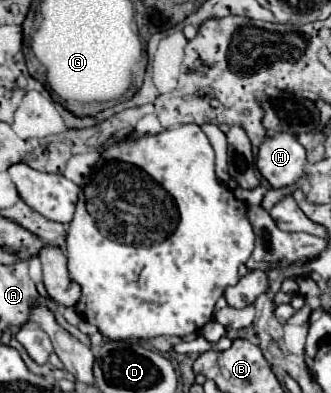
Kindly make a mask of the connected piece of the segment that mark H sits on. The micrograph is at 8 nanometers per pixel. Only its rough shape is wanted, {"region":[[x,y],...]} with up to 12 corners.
{"region":[[290,133],[266,137],[256,159],[274,189],[306,177],[306,149]]}

